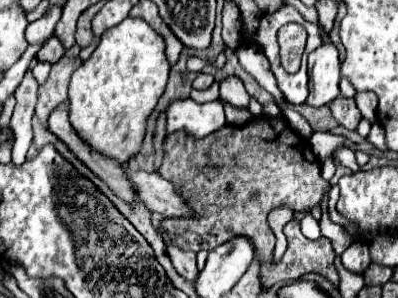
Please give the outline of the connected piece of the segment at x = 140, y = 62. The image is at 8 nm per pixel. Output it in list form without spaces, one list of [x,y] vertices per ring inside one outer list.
[[[127,17],[119,27],[103,33],[93,55],[73,73],[67,99],[69,121],[85,145],[123,165],[139,153],[147,119],[159,103],[167,79],[163,39],[145,21]]]

